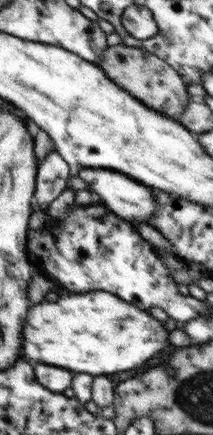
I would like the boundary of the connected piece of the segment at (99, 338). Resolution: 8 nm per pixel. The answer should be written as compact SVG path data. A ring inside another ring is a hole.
M95 291L87 294L71 294L67 298L59 298L59 302L43 302L29 308L25 320L25 358L35 362L67 368L73 372L91 374L93 376L108 376L123 370L133 370L161 354L169 344L169 330L163 322L155 320L149 312L113 296L109 292Z

